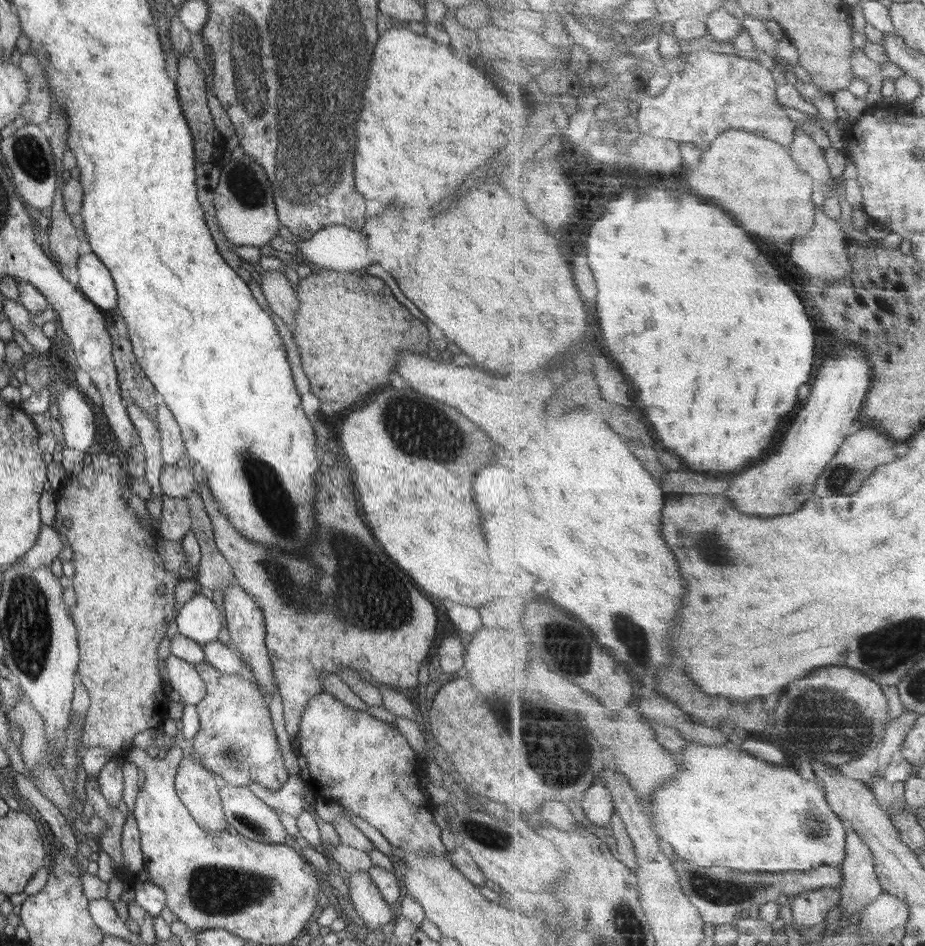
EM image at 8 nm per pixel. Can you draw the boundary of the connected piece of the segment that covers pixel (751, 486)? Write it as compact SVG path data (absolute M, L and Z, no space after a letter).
M839 341L835 346L837 356L829 356L829 360L821 364L821 370L817 368L817 378L810 383L808 403L787 430L781 448L731 482L727 496L737 504L737 509L741 508L741 512L759 516L797 512L805 500L816 495L816 484L825 467L836 458L848 435L858 428L857 418L864 412L872 388L872 364L866 352L857 345Z

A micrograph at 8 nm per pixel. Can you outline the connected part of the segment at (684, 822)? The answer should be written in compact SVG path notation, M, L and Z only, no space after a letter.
M689 742L683 756L676 761L685 766L665 788L653 796L651 822L657 836L668 851L685 860L693 860L703 868L729 866L745 872L785 872L831 866L842 868L847 855L847 829L840 816L833 812L823 786L816 779L805 779L797 768L776 765L733 746L709 746Z

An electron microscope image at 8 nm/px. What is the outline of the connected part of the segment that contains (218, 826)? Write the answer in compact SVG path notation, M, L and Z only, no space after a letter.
M195 755L181 757L174 776L174 789L178 799L183 803L192 819L205 833L215 836L218 832L228 830L218 789L221 782L213 772L205 769Z

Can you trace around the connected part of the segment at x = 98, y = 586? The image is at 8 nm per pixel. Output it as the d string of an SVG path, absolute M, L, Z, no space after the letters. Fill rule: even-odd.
M93 455L89 465L84 466L79 474L66 479L57 492L55 518L59 526L58 534L65 536L72 550L74 573L71 586L75 592L75 605L70 608L69 618L77 628L77 682L83 684L90 698L80 742L84 749L103 746L121 759L121 754L132 745L137 732L157 728L162 723L159 714L163 712L161 700L164 689L158 674L157 647L166 633L167 625L177 613L173 589L180 581L191 581L197 595L202 587L196 580L198 571L186 563L183 552L179 552L179 572L171 572L167 566L149 560L159 554L147 544L151 536L143 530L141 520L126 505L123 498L125 492L119 487L119 466L121 462L115 455ZM62 520L71 522L69 528L61 525ZM160 585L165 585L163 596L157 594Z

